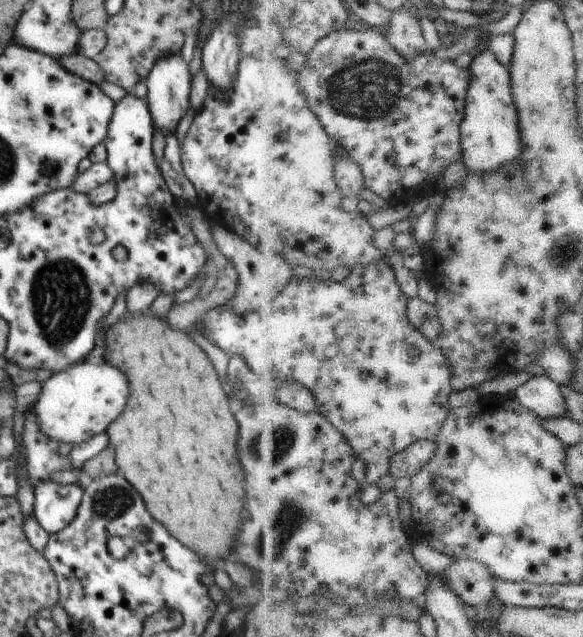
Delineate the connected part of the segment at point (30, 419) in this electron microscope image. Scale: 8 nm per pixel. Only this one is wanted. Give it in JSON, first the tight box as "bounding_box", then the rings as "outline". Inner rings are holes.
{"bounding_box":[23,404,71,486],"outline":[[[34,404],[25,414],[23,444],[25,444],[25,470],[33,486],[37,481],[51,481],[51,473],[71,468],[68,456],[63,457],[58,454],[59,443],[45,436],[39,428]]]}

